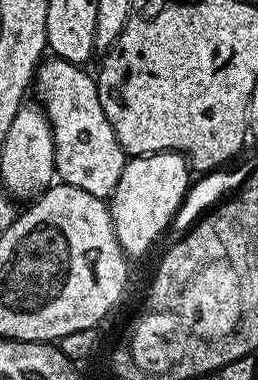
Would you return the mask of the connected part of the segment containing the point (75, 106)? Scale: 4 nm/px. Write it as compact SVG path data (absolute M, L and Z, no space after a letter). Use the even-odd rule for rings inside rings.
M47 58L40 63L33 81L33 92L36 92L38 103L47 113L53 138L55 139L55 170L58 179L69 186L77 186L77 190L85 190L93 194L93 198L107 200L114 194L114 188L121 178L121 170L128 162L128 155L123 151L121 142L117 142L117 134L105 118L105 106L101 106L99 85L96 77L87 73L86 67L70 64L68 60Z

